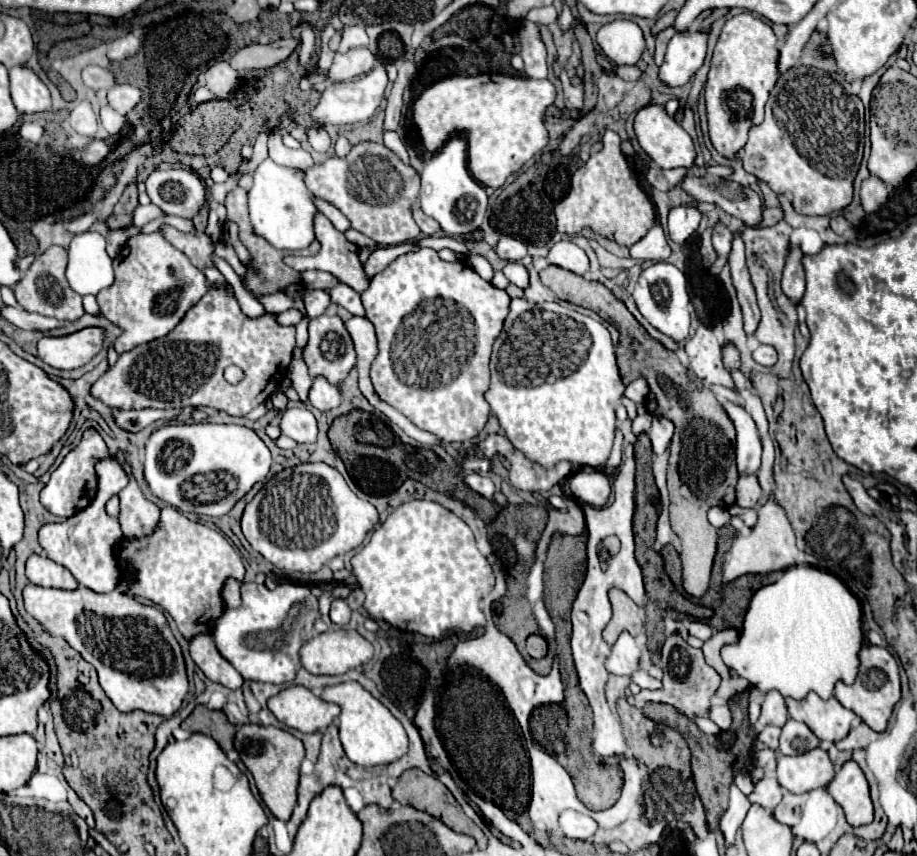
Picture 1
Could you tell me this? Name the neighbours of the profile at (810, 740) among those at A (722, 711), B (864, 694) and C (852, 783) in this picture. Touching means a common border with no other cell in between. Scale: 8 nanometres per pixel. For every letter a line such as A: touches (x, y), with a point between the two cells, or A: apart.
A: apart
B: apart
C: apart

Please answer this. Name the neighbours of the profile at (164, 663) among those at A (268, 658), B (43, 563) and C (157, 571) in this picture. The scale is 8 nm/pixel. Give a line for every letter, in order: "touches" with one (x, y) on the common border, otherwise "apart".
A: apart
B: touches (53, 587)
C: touches (132, 595)

